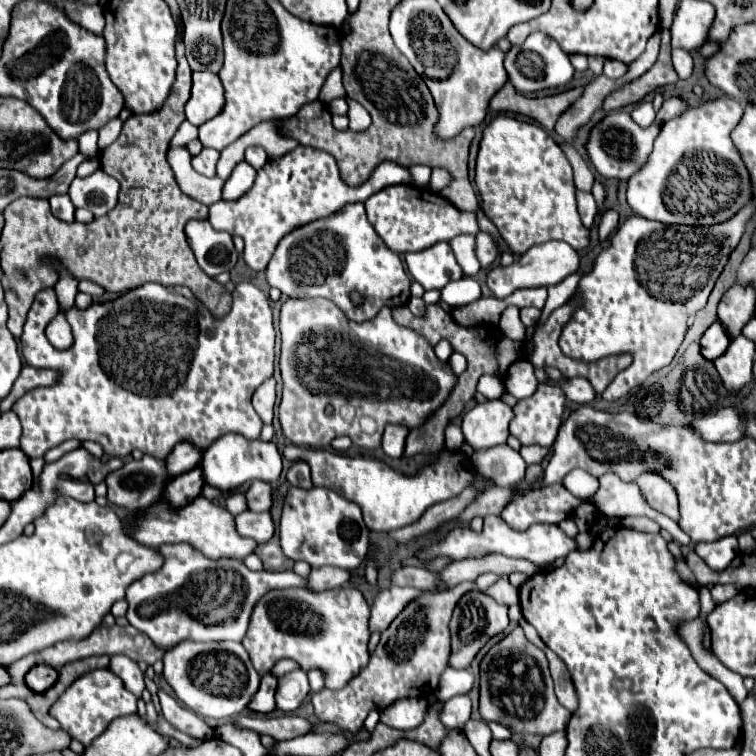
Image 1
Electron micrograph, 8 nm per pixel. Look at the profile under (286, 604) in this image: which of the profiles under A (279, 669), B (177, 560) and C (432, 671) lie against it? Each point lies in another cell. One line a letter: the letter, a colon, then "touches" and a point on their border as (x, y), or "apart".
A: touches (288, 659)
B: touches (260, 599)
C: touches (352, 678)

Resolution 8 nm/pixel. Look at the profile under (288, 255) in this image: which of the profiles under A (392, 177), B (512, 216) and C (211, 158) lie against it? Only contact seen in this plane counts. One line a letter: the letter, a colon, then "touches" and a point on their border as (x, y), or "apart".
A: touches (307, 223)
B: apart
C: apart

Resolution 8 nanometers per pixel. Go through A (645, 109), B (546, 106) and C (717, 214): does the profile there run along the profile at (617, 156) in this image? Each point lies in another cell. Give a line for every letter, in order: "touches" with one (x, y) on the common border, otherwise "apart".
A: touches (636, 123)
B: apart
C: touches (648, 155)

